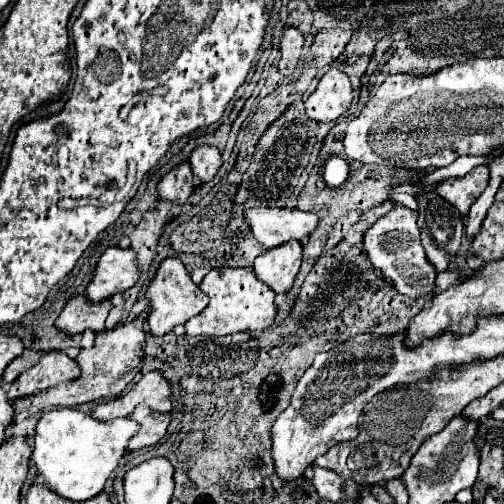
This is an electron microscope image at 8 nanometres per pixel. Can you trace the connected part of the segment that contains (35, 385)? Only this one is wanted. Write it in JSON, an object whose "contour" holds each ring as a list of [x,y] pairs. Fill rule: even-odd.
{"contour":[[[52,351],[52,353],[44,353],[40,357],[40,361],[26,369],[10,387],[8,391],[8,399],[18,399],[18,397],[26,397],[32,395],[36,391],[54,387],[58,383],[66,383],[72,381],[80,375],[80,367],[74,359],[68,359],[66,353],[62,351]]]}

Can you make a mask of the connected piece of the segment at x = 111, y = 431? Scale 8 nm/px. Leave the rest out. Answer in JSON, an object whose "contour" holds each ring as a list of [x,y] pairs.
{"contour":[[[52,409],[42,413],[36,425],[32,465],[46,481],[46,487],[70,501],[86,501],[104,489],[106,479],[116,469],[128,439],[138,431],[138,423],[130,419],[96,421],[76,409]]]}

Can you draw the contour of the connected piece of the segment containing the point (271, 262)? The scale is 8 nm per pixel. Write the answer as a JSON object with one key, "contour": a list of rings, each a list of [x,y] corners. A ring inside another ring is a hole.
{"contour":[[[288,241],[286,245],[278,245],[260,253],[254,259],[254,273],[260,281],[272,287],[276,293],[286,293],[292,289],[292,283],[300,271],[302,261],[302,245],[300,241]]]}

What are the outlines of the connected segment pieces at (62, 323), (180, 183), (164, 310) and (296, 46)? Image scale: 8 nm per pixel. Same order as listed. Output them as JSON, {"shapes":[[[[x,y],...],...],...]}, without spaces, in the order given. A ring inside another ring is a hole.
{"shapes":[[[[76,295],[64,305],[54,325],[68,335],[78,335],[86,329],[92,329],[94,333],[102,333],[106,329],[104,323],[110,309],[112,309],[110,301],[88,303],[84,295]]],[[[182,161],[178,167],[170,169],[158,183],[158,195],[162,199],[174,201],[174,203],[186,203],[192,189],[196,187],[196,177],[192,173],[190,161]]],[[[168,257],[158,265],[158,271],[156,271],[154,279],[150,281],[144,297],[150,303],[148,327],[150,327],[152,335],[164,335],[164,333],[172,331],[174,325],[186,323],[190,317],[198,315],[208,305],[208,297],[198,289],[198,285],[190,279],[190,273],[182,265],[182,261],[176,257]]],[[[284,27],[280,41],[280,61],[278,69],[282,75],[292,75],[300,59],[300,49],[304,45],[304,35],[294,27]]]]}

